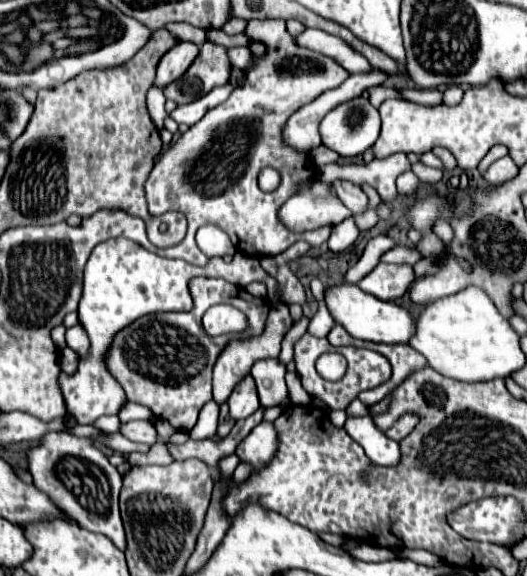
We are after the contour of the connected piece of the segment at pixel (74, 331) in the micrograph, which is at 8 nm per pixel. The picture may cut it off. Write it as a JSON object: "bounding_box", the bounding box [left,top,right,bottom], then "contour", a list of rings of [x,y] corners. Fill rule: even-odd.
{"bounding_box":[66,324,90,358],"contour":[[[76,324],[76,326],[72,326],[66,330],[66,344],[80,358],[86,358],[90,354],[90,340],[88,340],[86,330],[80,324]]]}

